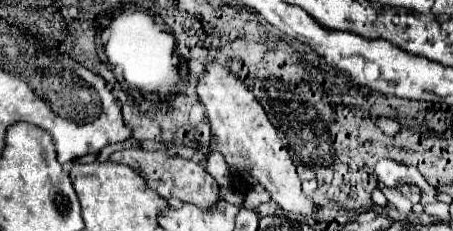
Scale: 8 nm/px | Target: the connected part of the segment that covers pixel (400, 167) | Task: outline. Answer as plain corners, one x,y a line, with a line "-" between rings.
380,160
376,164
376,178
378,182
386,184
388,188
392,186
402,186
402,184
416,184
422,190
422,204
426,202
436,202
434,198
434,188
422,178
422,174
406,164
394,162
394,160

